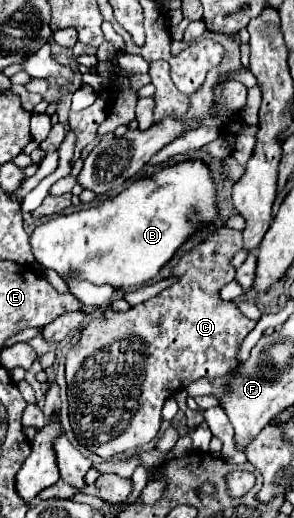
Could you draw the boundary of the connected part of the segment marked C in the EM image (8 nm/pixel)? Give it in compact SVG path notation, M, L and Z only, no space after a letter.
M214 229L202 243L192 251L184 253L172 275L178 277L174 285L164 289L160 295L130 307L128 311L114 311L110 305L82 329L78 343L66 355L66 383L70 403L70 425L80 445L88 451L110 459L130 449L138 449L150 443L160 429L162 405L176 391L186 389L196 379L210 375L222 377L236 365L236 351L244 337L254 329L256 321L242 315L234 303L220 299L220 289L234 279L234 267L230 259L242 249L242 235L234 229Z

